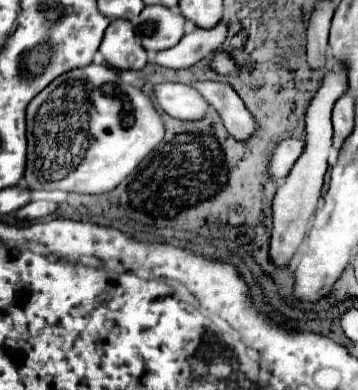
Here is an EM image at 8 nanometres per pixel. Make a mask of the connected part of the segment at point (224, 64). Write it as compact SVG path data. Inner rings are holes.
M216 50L216 52L212 54L212 68L214 68L218 74L224 74L224 76L232 76L232 74L238 72L238 68L236 68L234 62L232 62L232 58L230 58L226 52L222 52L222 50Z

